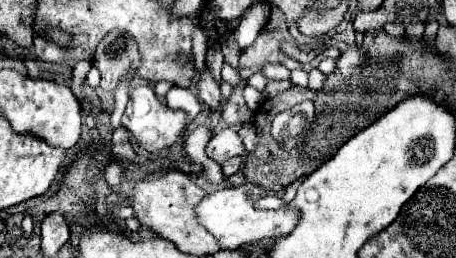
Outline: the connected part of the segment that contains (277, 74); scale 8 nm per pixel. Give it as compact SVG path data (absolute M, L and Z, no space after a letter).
M269 63L265 69L263 69L263 75L267 79L289 79L289 69L281 63Z

